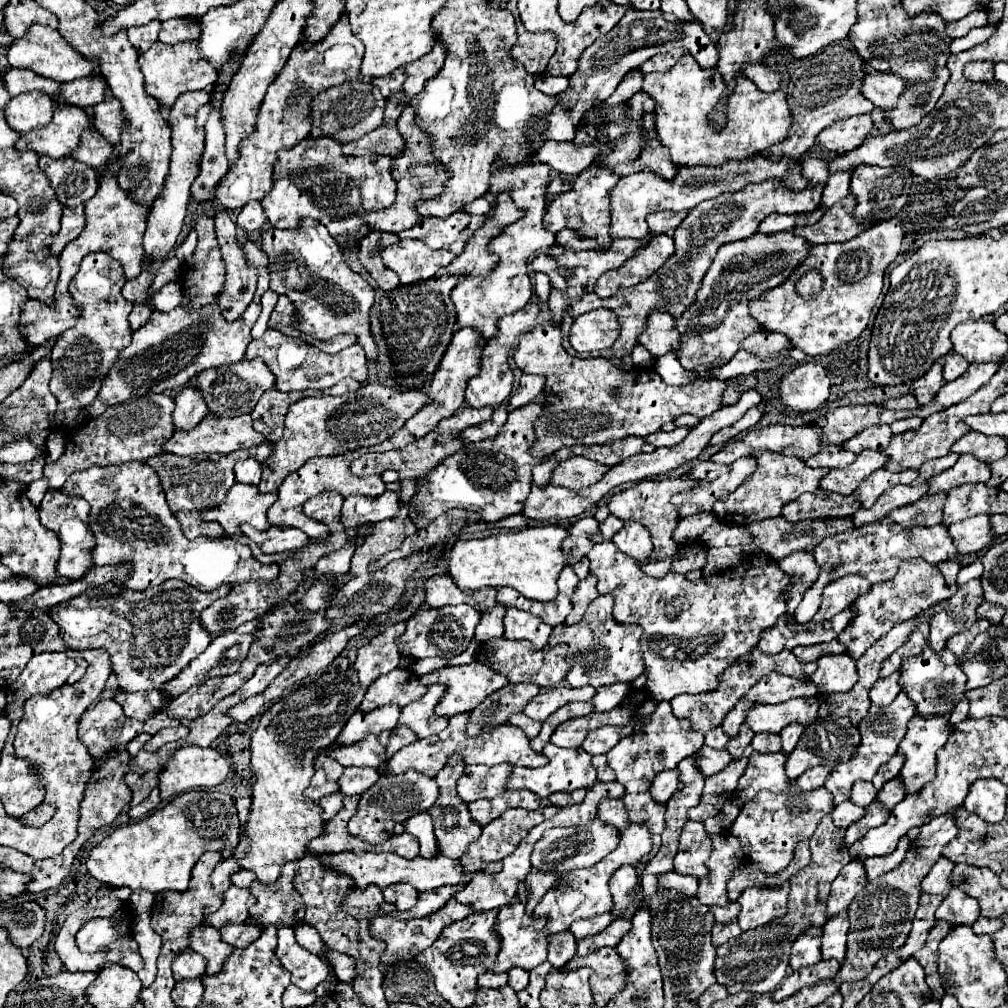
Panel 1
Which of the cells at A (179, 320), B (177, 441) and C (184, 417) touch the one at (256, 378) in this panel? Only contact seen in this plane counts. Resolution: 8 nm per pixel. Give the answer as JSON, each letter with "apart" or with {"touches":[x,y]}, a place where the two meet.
{"A":{"touches":[216,368]},"B":{"touches":[228,417]},"C":{"touches":[202,398]}}

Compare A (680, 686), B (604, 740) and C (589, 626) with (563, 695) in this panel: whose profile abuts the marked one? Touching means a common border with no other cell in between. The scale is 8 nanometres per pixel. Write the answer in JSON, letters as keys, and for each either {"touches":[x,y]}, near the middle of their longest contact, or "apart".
{"A":"apart","B":"apart","C":{"touches":[584,685]}}

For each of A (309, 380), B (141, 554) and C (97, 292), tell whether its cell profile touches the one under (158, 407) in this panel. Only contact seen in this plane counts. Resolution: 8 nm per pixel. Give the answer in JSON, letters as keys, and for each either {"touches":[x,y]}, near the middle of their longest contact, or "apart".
{"A":"apart","B":{"touches":[100,465]},"C":{"touches":[80,429]}}

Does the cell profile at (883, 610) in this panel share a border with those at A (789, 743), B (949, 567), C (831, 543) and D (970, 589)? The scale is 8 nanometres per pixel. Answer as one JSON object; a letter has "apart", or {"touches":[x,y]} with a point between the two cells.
{"A":"apart","B":{"touches":[944,578]},"C":{"touches":[898,566]},"D":{"touches":[954,593]}}

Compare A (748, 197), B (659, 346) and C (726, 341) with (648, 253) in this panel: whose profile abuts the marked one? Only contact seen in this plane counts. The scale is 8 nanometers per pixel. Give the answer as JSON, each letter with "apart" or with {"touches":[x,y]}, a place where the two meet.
{"A":{"touches":[645,279]},"B":"apart","C":"apart"}

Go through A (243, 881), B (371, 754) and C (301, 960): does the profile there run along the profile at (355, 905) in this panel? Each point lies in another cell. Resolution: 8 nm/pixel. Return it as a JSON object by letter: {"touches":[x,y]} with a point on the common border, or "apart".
{"A":"apart","B":"apart","C":"apart"}

